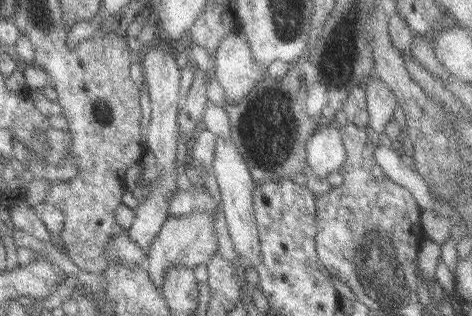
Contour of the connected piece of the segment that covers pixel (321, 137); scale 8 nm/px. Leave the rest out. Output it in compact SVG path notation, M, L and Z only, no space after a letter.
M335 121L316 129L305 146L306 165L316 176L327 178L346 161L346 149L339 124Z

